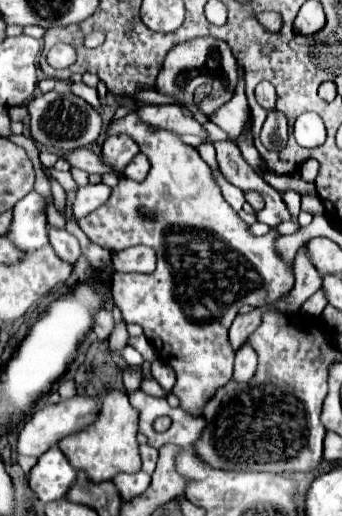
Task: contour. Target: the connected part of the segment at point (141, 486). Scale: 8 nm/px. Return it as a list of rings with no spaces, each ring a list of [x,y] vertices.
[[[134,472],[134,474],[118,474],[114,478],[114,484],[122,496],[122,500],[128,500],[128,498],[134,498],[134,496],[140,496],[148,486],[150,486],[150,476],[146,472]]]

